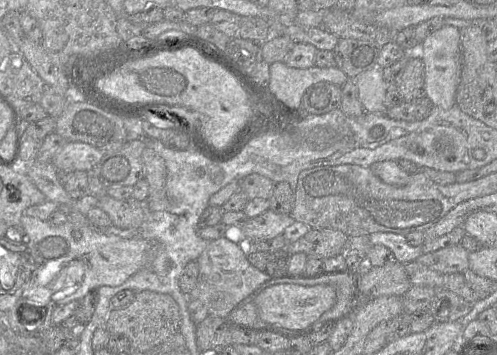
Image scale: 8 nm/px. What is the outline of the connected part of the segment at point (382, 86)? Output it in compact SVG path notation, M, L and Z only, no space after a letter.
M375 66L354 78L358 89L358 98L365 112L383 113L384 98L388 83L384 80L382 68Z

